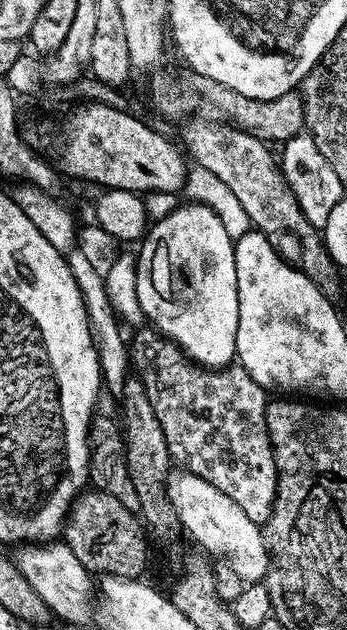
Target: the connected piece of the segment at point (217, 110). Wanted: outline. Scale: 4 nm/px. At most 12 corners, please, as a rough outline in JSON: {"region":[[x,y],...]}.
{"region":[[193,70],[155,71],[170,120],[207,113],[267,142],[303,131],[301,91],[257,100]]}

